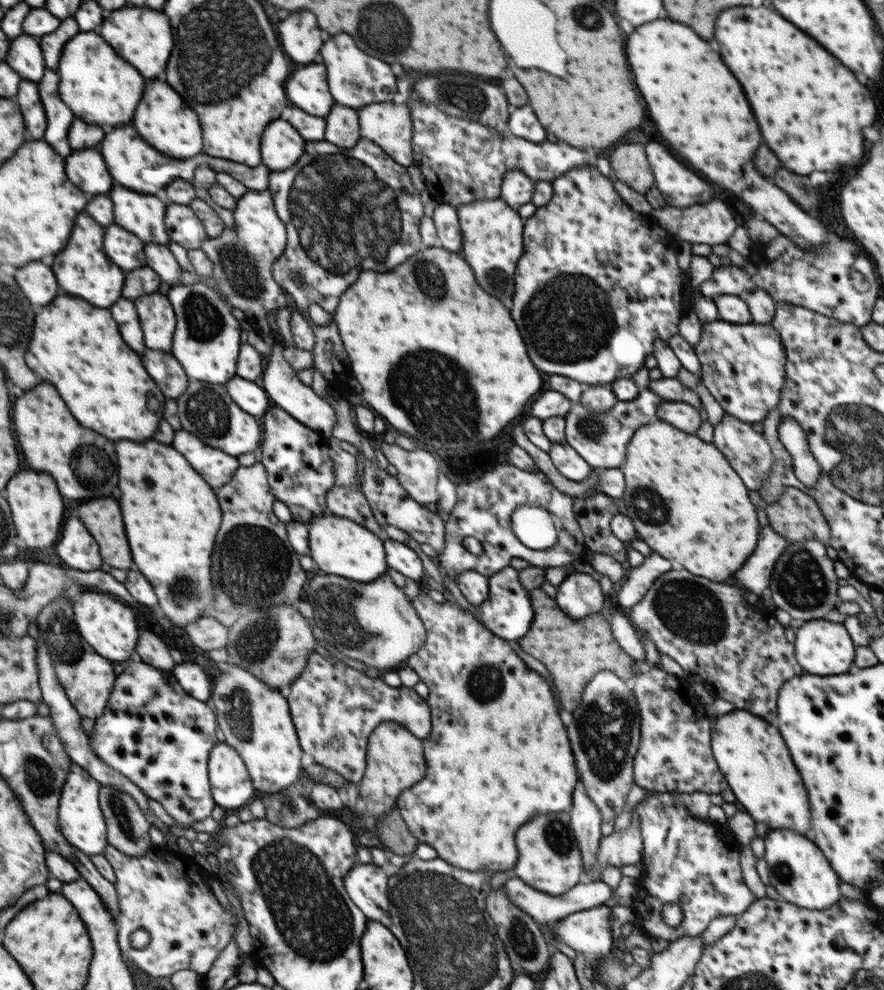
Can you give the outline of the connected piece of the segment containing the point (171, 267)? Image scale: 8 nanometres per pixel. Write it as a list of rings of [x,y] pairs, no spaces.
[[[150,242],[147,244],[148,267],[159,275],[160,281],[167,282],[172,287],[179,285],[183,270],[172,255],[168,245]]]

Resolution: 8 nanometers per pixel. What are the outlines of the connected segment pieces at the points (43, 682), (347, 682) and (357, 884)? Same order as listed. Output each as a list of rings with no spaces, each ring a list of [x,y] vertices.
[[[32,620],[29,624],[29,635],[36,640],[36,666],[38,666],[39,676],[39,686],[42,692],[41,701],[45,702],[50,709],[50,715],[52,721],[55,722],[56,730],[59,731],[59,736],[77,766],[83,767],[84,770],[90,772],[92,778],[98,780],[101,786],[110,785],[115,788],[122,789],[126,794],[130,794],[134,798],[135,802],[138,804],[139,808],[143,811],[144,815],[147,815],[147,822],[153,822],[151,814],[151,809],[148,804],[148,797],[137,788],[128,778],[125,778],[118,771],[112,770],[111,767],[105,766],[102,761],[100,761],[91,750],[89,743],[89,736],[86,735],[82,729],[81,716],[80,713],[72,706],[70,699],[68,699],[67,694],[64,692],[64,687],[58,681],[56,673],[54,673],[54,663],[52,663],[52,657],[48,654],[48,648],[44,644],[44,639],[40,636],[40,631],[38,630],[38,625],[36,625],[36,620]]]
[[[316,651],[310,653],[302,674],[290,683],[290,690],[286,698],[302,751],[310,755],[316,764],[334,770],[346,782],[353,781],[360,785],[367,764],[366,752],[370,733],[382,721],[400,723],[420,740],[427,738],[432,730],[428,703],[413,687],[390,687],[378,677],[371,678],[365,671],[357,671],[335,658],[325,658]]]
[[[357,863],[344,876],[346,893],[352,902],[370,920],[387,921],[391,909],[391,898],[388,893],[389,877],[382,867],[371,863]]]

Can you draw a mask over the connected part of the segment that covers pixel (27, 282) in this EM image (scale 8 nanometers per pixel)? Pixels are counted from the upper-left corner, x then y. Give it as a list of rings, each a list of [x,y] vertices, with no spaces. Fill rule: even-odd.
[[[30,262],[28,266],[22,266],[14,274],[16,282],[20,282],[20,288],[24,294],[28,294],[28,300],[38,306],[46,306],[54,300],[58,294],[58,284],[52,274],[52,270],[42,262]]]

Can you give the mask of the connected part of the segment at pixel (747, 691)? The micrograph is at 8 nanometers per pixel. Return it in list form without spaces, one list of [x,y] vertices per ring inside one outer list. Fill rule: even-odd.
[[[687,569],[669,570],[660,575],[638,604],[625,611],[638,633],[648,636],[659,650],[675,660],[695,682],[701,682],[714,699],[724,699],[738,710],[746,710],[775,723],[780,687],[788,679],[805,670],[795,657],[794,644],[786,640],[784,627],[778,623],[774,610],[761,602],[759,595],[733,584],[714,582],[696,576]]]

